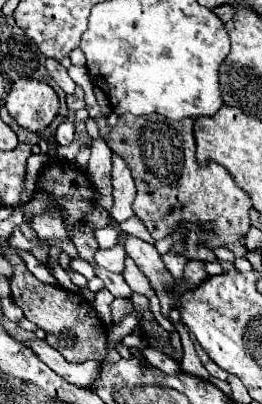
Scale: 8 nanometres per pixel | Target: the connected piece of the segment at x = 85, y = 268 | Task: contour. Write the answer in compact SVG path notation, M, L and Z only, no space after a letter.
M81 258L72 259L70 263L70 268L71 270L84 275L87 279L89 279L89 281L95 276L93 266L89 262Z

